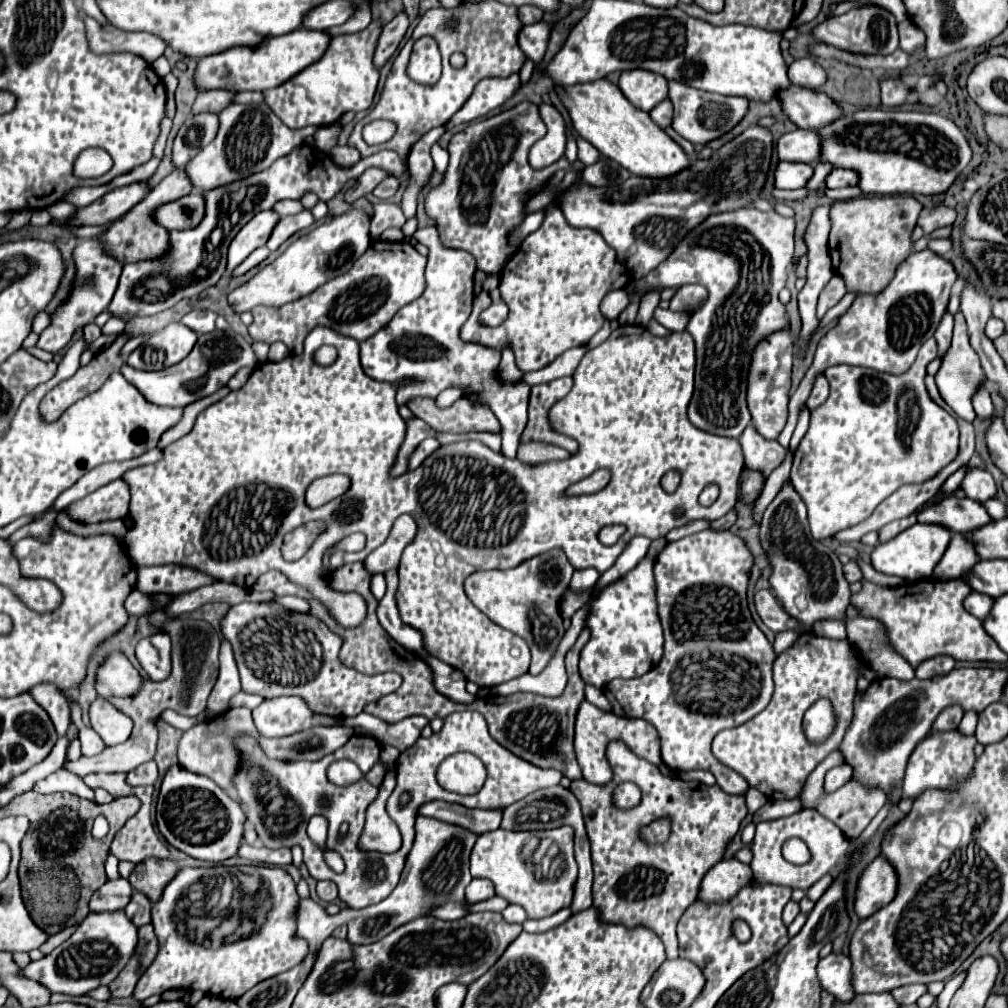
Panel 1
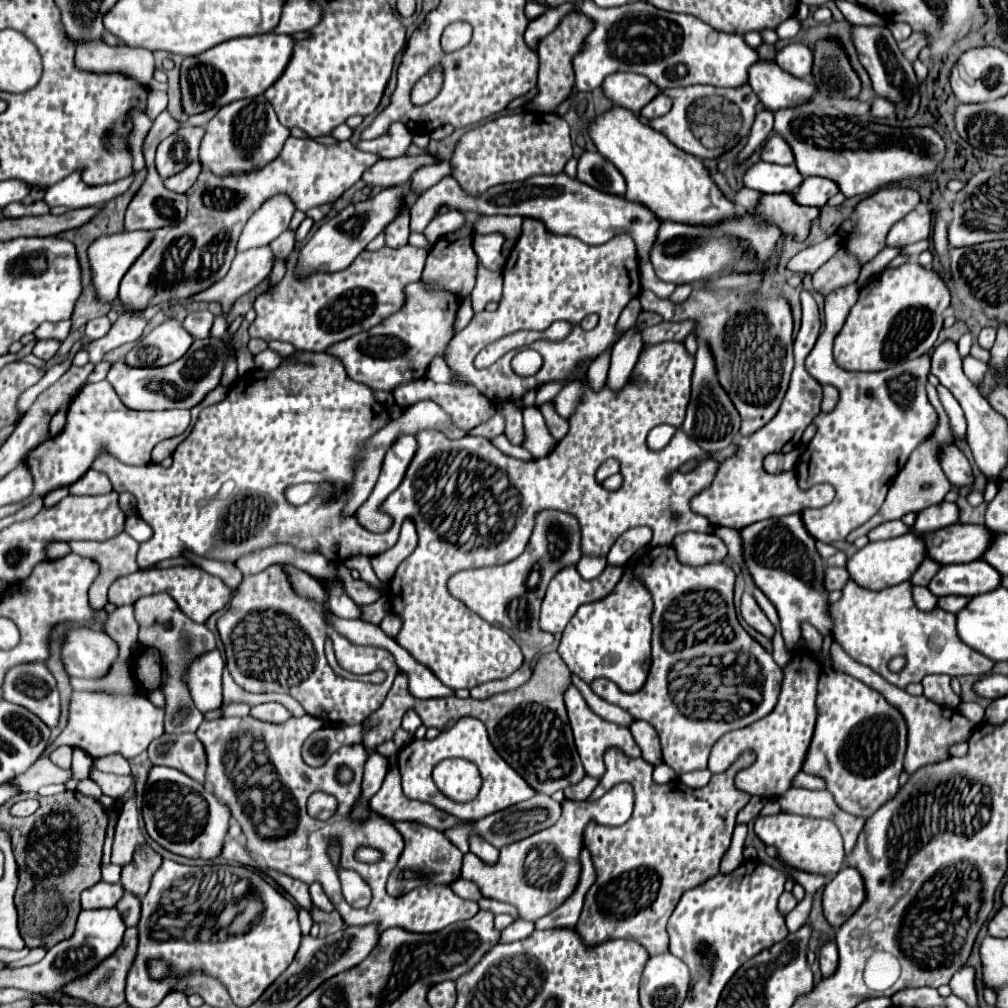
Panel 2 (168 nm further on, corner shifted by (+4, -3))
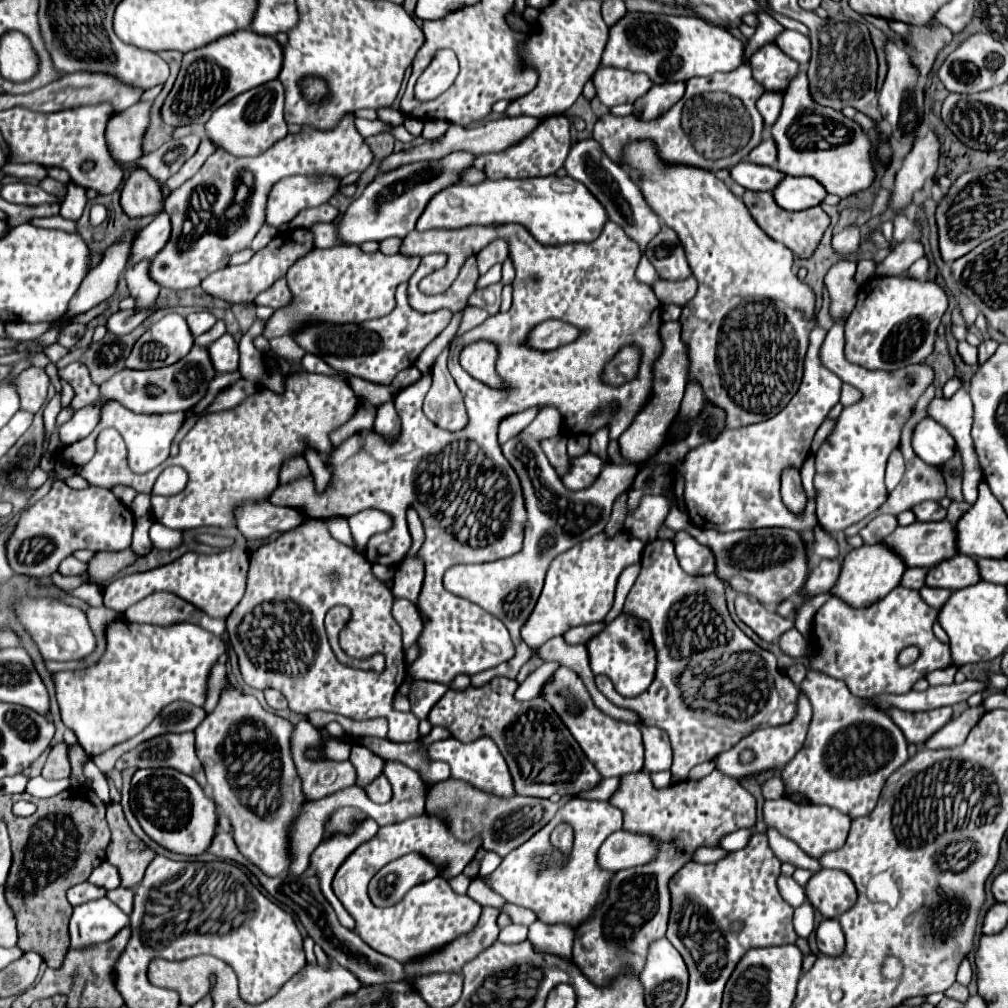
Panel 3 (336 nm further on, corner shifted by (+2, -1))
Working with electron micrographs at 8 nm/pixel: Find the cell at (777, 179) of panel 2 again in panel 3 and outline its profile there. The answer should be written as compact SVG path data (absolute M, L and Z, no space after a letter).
M741 161L731 169L731 177L745 189L751 191L773 191L785 175L779 169L757 165L751 161Z

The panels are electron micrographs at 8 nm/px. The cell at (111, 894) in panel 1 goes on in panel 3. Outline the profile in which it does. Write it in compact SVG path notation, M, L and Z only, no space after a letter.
M79 883L75 887L71 887L67 891L67 899L69 903L75 907L75 905L83 905L85 901L95 901L95 899L101 899L105 897L107 891L103 887L95 887L91 883Z

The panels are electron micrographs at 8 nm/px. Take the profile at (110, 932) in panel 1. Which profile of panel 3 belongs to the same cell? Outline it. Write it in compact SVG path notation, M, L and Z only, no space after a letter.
M107 897L83 903L73 909L71 917L71 949L93 947L111 939L117 931L129 925L129 915L125 915Z

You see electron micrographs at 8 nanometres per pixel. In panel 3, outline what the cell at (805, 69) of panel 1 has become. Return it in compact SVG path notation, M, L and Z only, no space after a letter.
M783 31L779 37L777 37L777 41L775 41L777 45L779 45L779 49L785 53L785 55L789 55L791 59L795 59L801 67L807 67L807 63L809 63L809 57L811 57L811 41L809 41L809 37L805 37L805 35L801 35L801 33L797 33L797 31Z

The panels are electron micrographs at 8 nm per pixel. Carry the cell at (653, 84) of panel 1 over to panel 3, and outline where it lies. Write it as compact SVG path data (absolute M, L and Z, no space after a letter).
M601 67L593 75L597 97L603 105L615 107L621 103L635 103L637 97L643 97L651 89L651 79L643 73L633 73L627 69Z

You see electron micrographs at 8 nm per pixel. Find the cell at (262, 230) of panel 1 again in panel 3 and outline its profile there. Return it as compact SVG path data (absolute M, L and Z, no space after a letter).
M327 175L285 177L271 189L271 195L267 199L265 225L279 229L283 223L289 223L301 209L327 203L335 195L337 185L339 181Z

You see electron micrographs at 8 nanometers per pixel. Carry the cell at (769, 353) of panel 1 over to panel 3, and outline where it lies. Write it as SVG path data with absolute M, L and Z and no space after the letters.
M651 139L627 143L623 147L621 159L625 171L639 173L637 185L647 205L659 215L659 219L665 225L677 231L685 247L693 275L699 281L697 295L681 307L679 317L679 323L683 327L681 337L689 345L689 377L695 377L701 383L707 401L727 411L727 427L739 429L751 423L759 423L763 419L771 419L791 401L791 387L795 395L801 383L803 359L809 345L809 331L815 327L815 293L809 285L797 279L793 271L793 253L785 245L771 241L757 227L745 203L739 197L735 197L727 189L727 185L715 177L713 171L693 165L663 163Z

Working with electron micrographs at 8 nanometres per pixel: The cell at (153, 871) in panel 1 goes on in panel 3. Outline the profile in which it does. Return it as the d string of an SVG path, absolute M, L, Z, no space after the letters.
M119 803L107 805L107 823L111 829L111 843L107 847L107 861L119 869L121 887L133 889L145 875L147 863L155 859L149 849L129 827Z

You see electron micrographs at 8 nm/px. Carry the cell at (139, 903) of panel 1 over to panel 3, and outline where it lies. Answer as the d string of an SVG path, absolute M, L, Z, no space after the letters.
M117 887L113 891L107 891L107 897L121 907L123 913L131 913L133 911L133 889L125 889L125 887Z

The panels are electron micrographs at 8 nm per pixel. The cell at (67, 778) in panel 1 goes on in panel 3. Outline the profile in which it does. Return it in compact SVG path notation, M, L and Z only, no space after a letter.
M35 777L27 785L27 793L35 795L35 797L51 797L51 795L57 795L57 793L65 791L67 787L69 787L67 779L63 779L63 781L47 781L43 777Z

